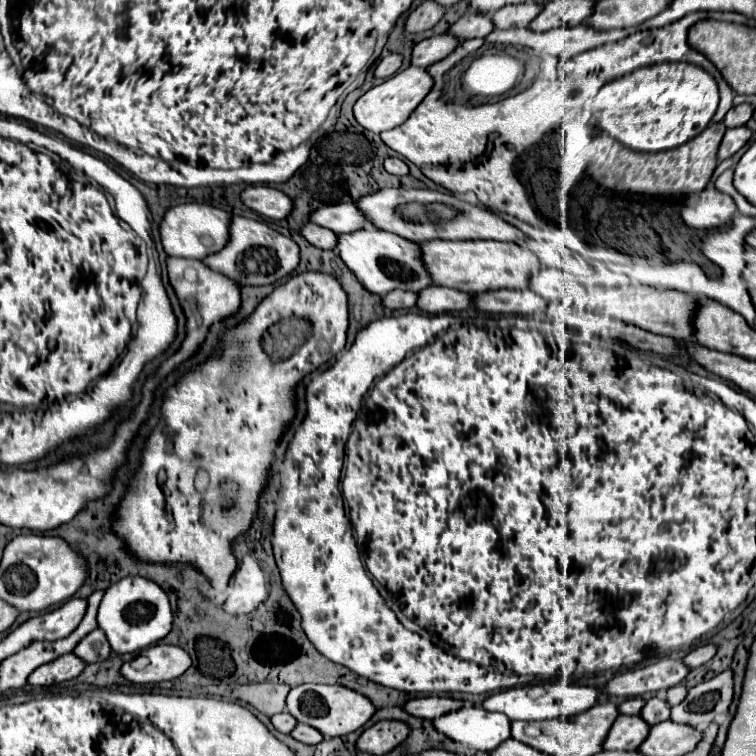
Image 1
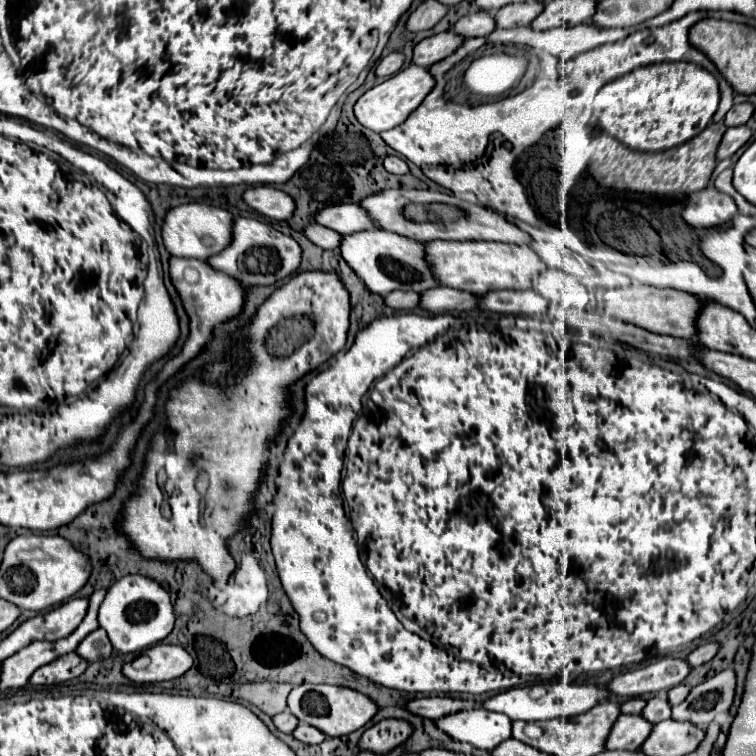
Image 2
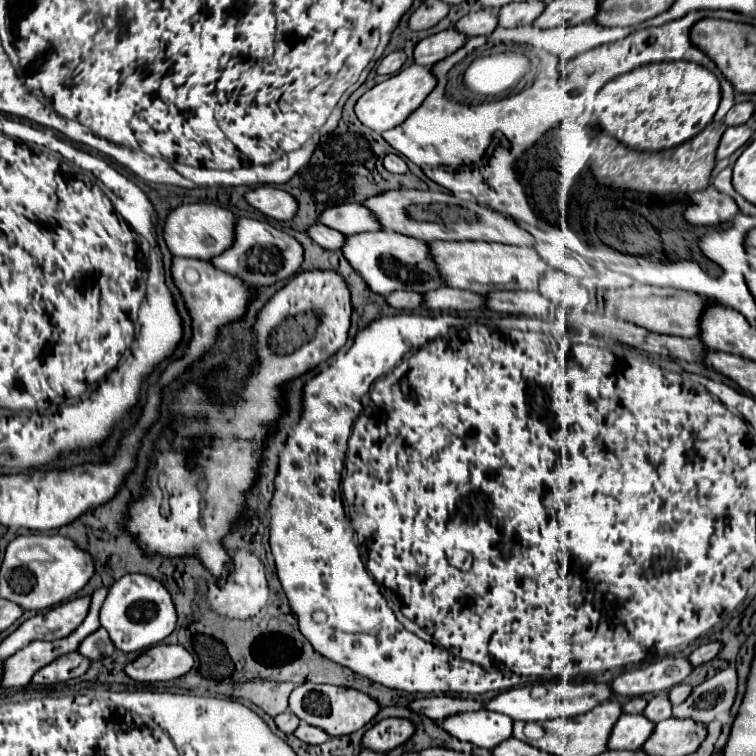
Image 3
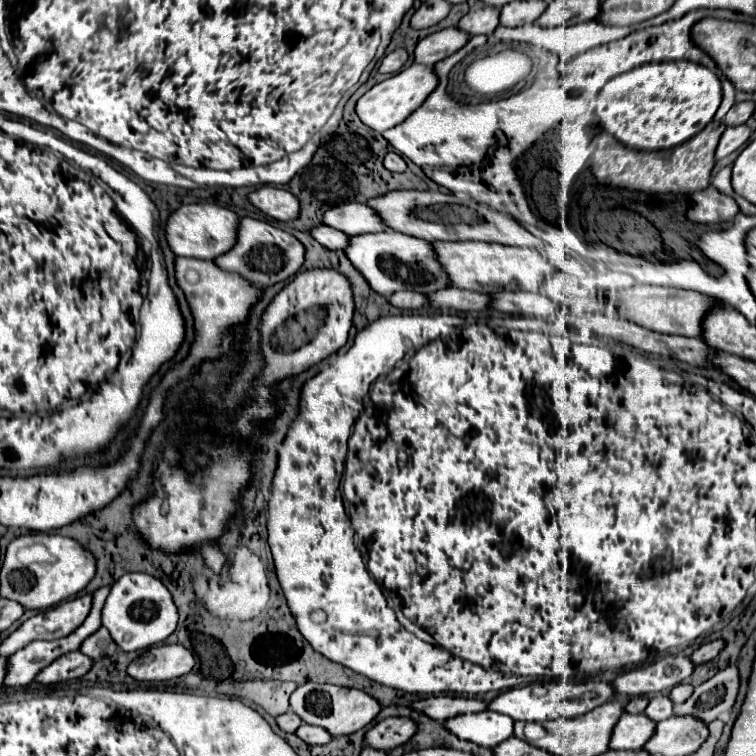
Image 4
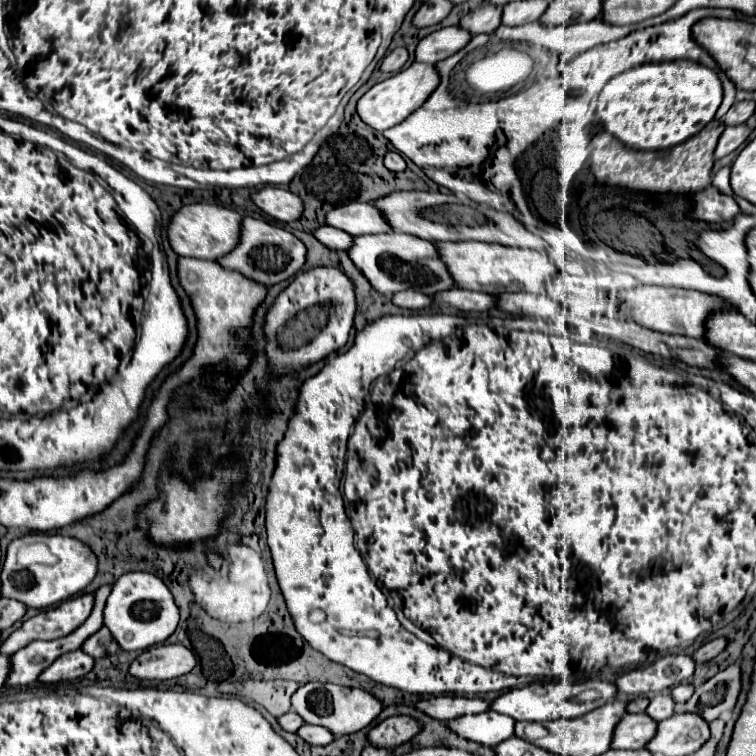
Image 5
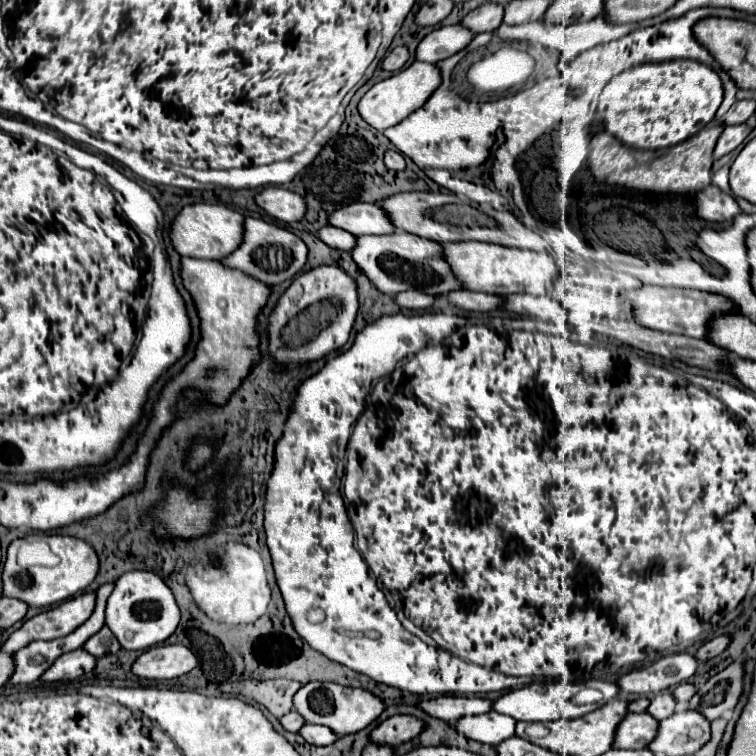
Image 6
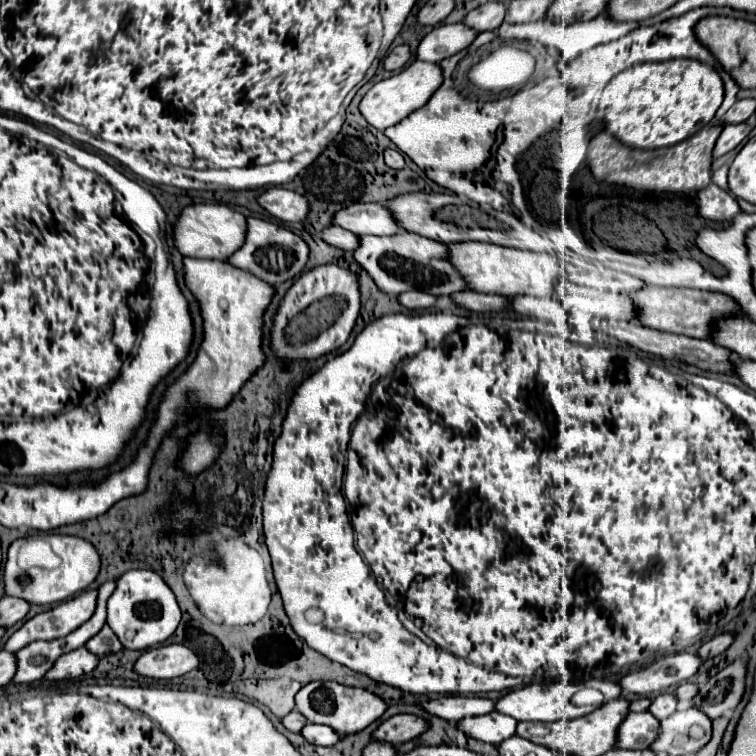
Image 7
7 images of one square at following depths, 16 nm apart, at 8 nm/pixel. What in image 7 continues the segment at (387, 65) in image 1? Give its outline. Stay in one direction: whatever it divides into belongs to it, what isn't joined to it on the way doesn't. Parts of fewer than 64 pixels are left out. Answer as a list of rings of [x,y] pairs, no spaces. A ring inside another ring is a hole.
[[[396,46],[386,58],[384,58],[384,70],[400,70],[410,58],[408,46]]]

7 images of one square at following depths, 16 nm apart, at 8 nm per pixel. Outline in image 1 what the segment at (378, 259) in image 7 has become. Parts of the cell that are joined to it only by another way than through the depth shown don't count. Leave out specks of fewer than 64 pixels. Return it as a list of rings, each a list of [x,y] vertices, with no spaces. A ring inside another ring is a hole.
[[[376,228],[352,232],[352,234],[338,234],[338,242],[334,250],[340,256],[340,260],[346,264],[346,268],[356,276],[356,280],[372,294],[384,296],[394,288],[418,292],[426,286],[432,286],[432,280],[428,278],[428,272],[424,270],[424,264],[418,258],[420,244],[404,240],[396,234],[382,232]]]

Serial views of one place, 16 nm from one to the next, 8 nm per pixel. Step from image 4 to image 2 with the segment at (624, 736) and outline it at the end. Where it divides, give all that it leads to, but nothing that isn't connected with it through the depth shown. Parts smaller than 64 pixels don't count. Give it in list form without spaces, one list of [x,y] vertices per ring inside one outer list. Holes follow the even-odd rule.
[[[622,714],[608,734],[608,742],[604,744],[606,750],[638,750],[640,744],[648,738],[652,724],[642,716],[628,716]]]

